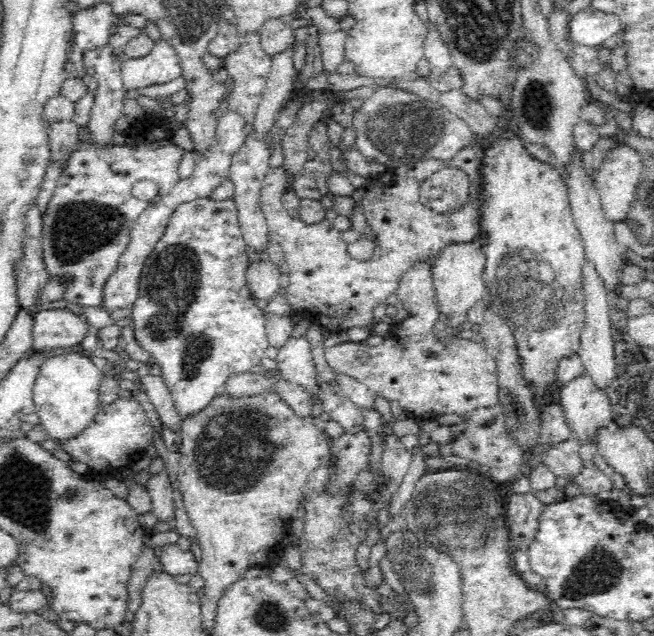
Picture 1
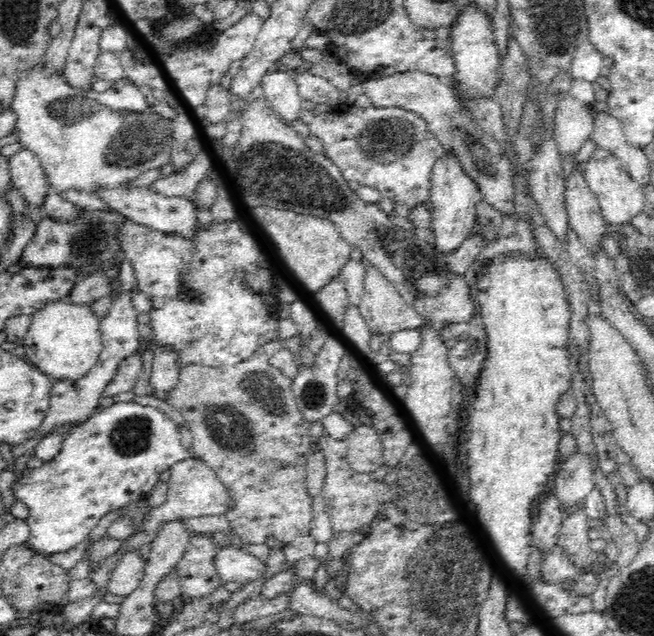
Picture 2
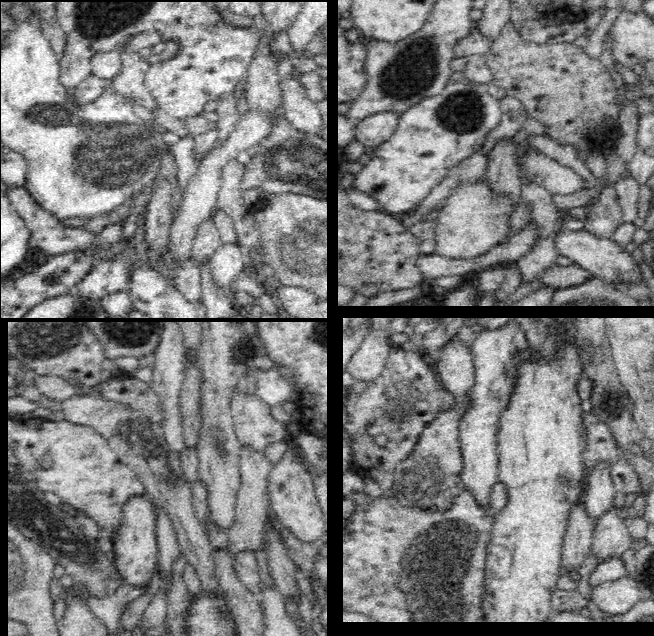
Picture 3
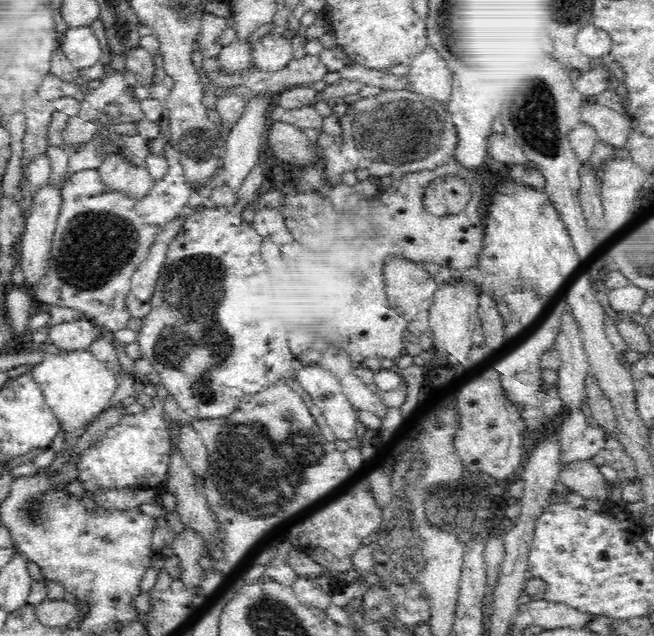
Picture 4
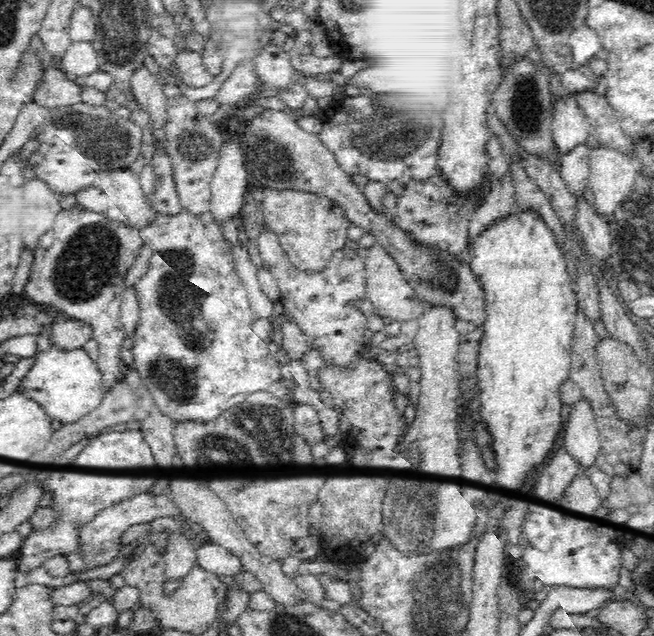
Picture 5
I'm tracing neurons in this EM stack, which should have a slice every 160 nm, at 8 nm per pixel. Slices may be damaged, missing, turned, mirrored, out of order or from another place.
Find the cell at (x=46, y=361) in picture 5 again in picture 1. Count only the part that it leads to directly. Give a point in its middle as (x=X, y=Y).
(x=66, y=388)

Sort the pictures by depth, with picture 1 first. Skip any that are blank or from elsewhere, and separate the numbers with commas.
1, 4, 5, 2, 3

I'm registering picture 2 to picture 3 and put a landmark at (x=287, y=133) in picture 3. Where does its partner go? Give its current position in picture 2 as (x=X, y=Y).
(x=273, y=141)

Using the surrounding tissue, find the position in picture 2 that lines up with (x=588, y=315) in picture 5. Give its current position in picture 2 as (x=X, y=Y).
(x=590, y=323)

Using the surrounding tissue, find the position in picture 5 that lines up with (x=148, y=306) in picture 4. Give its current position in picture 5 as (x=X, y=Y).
(x=138, y=316)

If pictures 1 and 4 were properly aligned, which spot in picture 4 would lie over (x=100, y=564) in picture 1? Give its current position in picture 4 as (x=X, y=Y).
(x=120, y=580)

